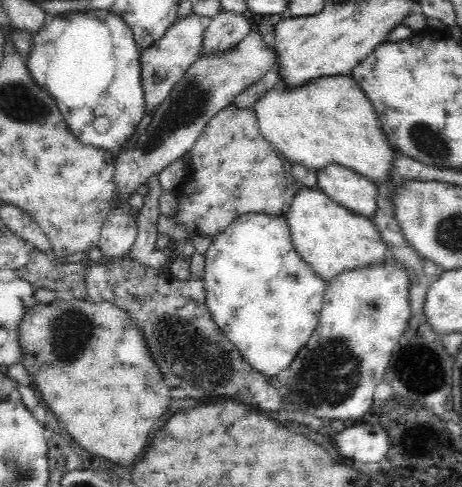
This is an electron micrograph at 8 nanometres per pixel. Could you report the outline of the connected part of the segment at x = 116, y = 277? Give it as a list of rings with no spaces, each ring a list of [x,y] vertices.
[[[127,255],[89,263],[84,280],[88,296],[95,303],[115,304],[137,324],[169,388],[183,388],[187,394],[195,394],[197,400],[207,398],[207,404],[217,400],[233,400],[259,410],[277,412],[281,408],[277,388],[269,384],[267,376],[255,372],[243,362],[239,350],[213,322],[207,307],[207,291],[201,280],[189,278],[179,281],[174,275],[167,276]]]

